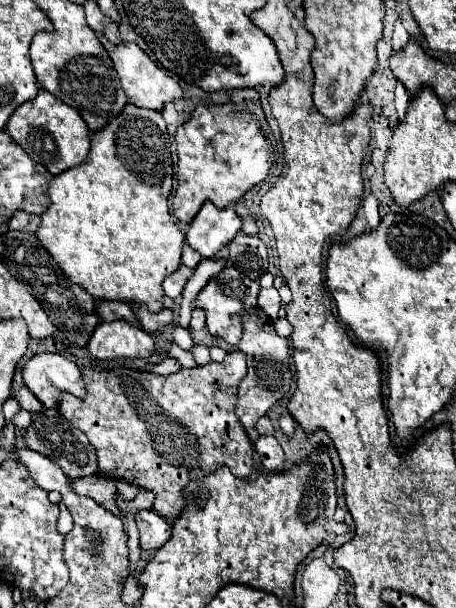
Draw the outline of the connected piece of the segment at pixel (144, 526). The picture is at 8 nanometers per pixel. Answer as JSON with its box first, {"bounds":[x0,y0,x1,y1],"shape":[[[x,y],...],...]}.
{"bounds":[134,510,172,552],"shape":[[[140,510],[134,520],[140,532],[140,548],[144,552],[158,550],[172,534],[172,526],[154,510]]]}

